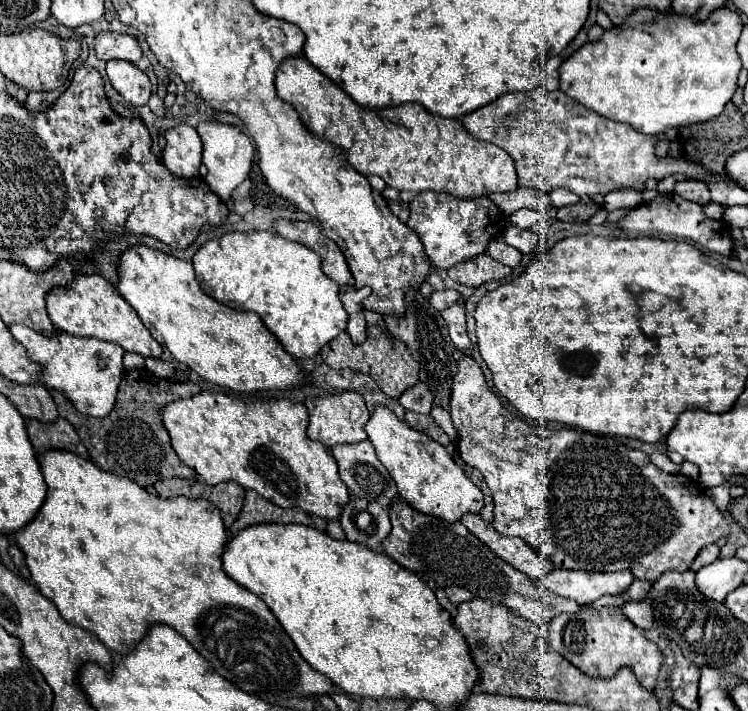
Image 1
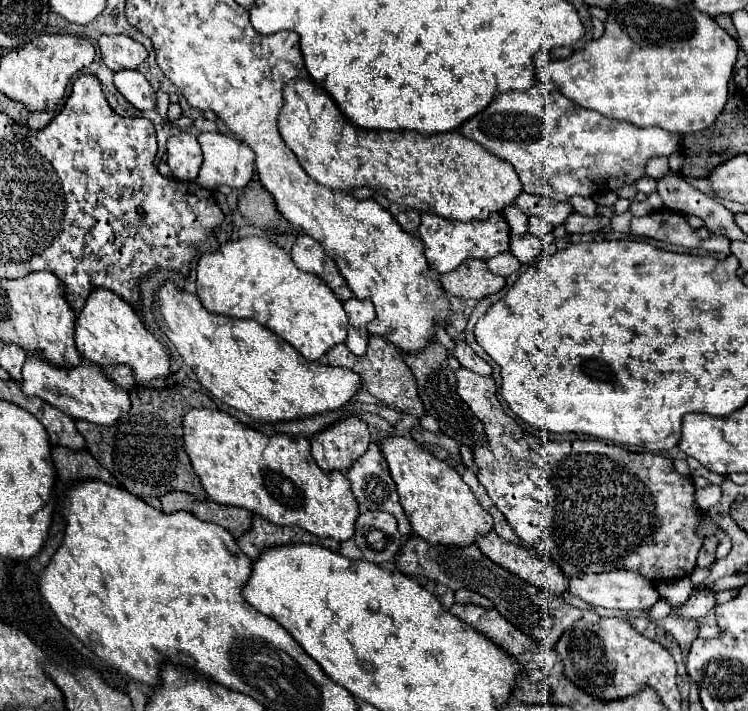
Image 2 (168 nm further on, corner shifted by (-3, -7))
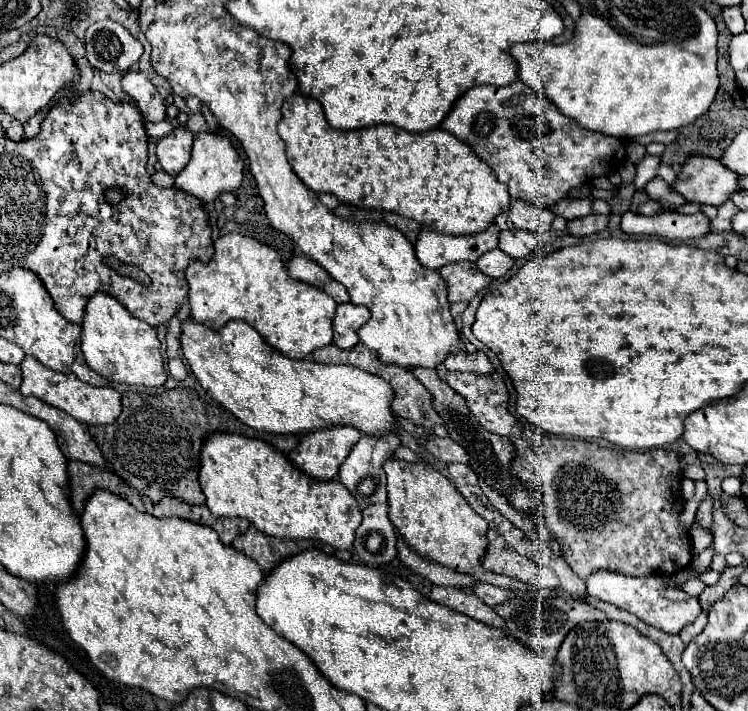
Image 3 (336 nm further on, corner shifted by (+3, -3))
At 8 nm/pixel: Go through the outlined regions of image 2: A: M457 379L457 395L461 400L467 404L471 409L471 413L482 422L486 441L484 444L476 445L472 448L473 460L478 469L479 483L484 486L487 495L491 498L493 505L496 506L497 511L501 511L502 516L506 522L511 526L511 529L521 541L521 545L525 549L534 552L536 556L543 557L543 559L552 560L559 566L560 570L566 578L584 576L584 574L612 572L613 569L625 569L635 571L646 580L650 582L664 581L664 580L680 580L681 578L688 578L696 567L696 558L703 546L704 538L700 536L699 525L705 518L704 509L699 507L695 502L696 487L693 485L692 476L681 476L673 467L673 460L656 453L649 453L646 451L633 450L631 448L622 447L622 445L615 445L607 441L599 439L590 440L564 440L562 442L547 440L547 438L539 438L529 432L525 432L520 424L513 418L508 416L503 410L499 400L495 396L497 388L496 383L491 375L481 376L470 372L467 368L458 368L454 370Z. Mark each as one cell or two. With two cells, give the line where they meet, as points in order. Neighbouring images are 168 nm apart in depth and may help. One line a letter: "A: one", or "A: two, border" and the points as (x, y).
A: one

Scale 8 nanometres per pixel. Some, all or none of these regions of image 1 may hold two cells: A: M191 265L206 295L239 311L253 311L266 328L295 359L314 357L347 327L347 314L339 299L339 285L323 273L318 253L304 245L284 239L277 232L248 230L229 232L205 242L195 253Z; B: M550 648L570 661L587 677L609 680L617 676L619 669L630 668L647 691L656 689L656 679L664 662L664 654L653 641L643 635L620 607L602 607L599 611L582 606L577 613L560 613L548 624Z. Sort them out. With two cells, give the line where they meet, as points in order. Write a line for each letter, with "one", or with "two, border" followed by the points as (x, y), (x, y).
A: one
B: one

